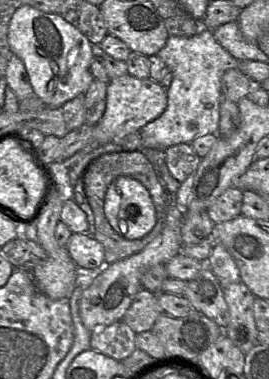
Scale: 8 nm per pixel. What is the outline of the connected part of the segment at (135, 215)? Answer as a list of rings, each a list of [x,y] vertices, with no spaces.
[[[120,176],[109,185],[104,212],[112,228],[129,240],[143,238],[157,222],[149,191],[130,176]]]

